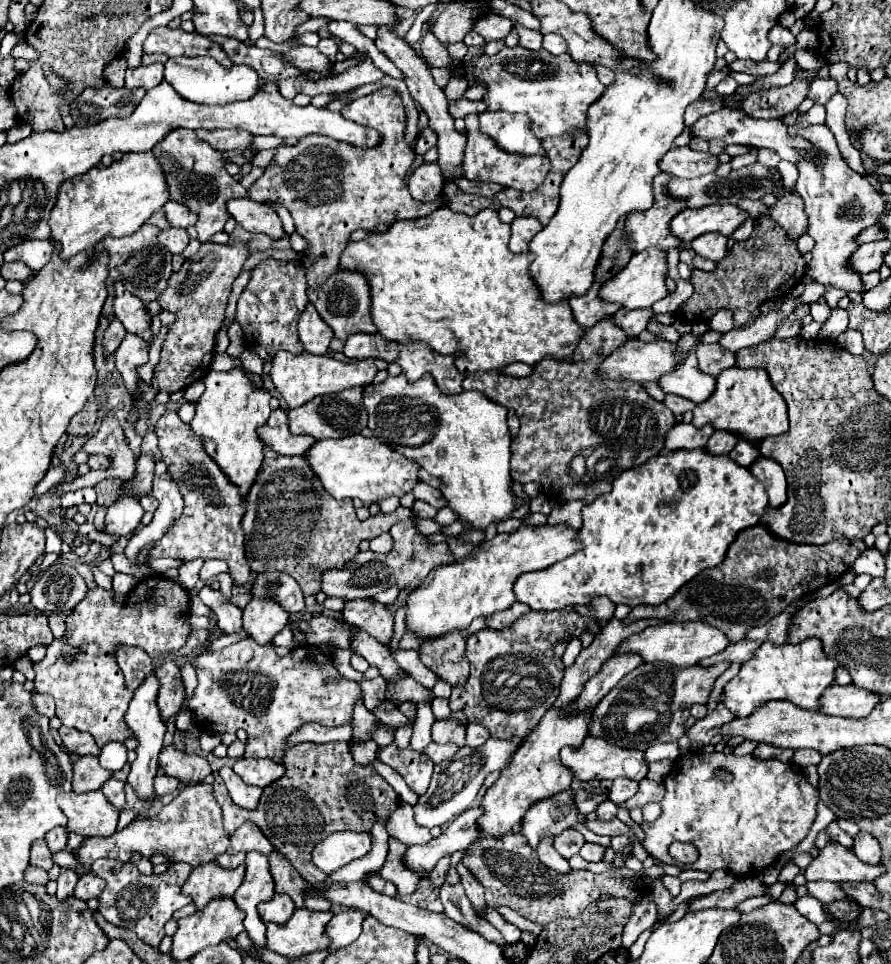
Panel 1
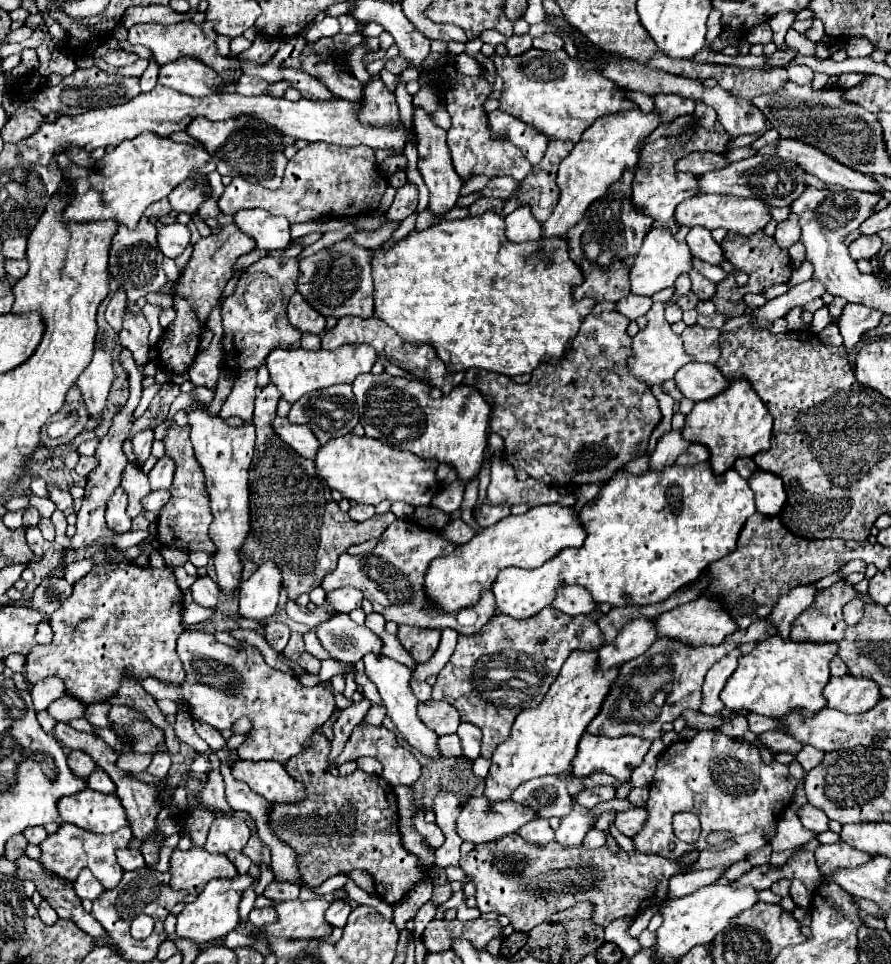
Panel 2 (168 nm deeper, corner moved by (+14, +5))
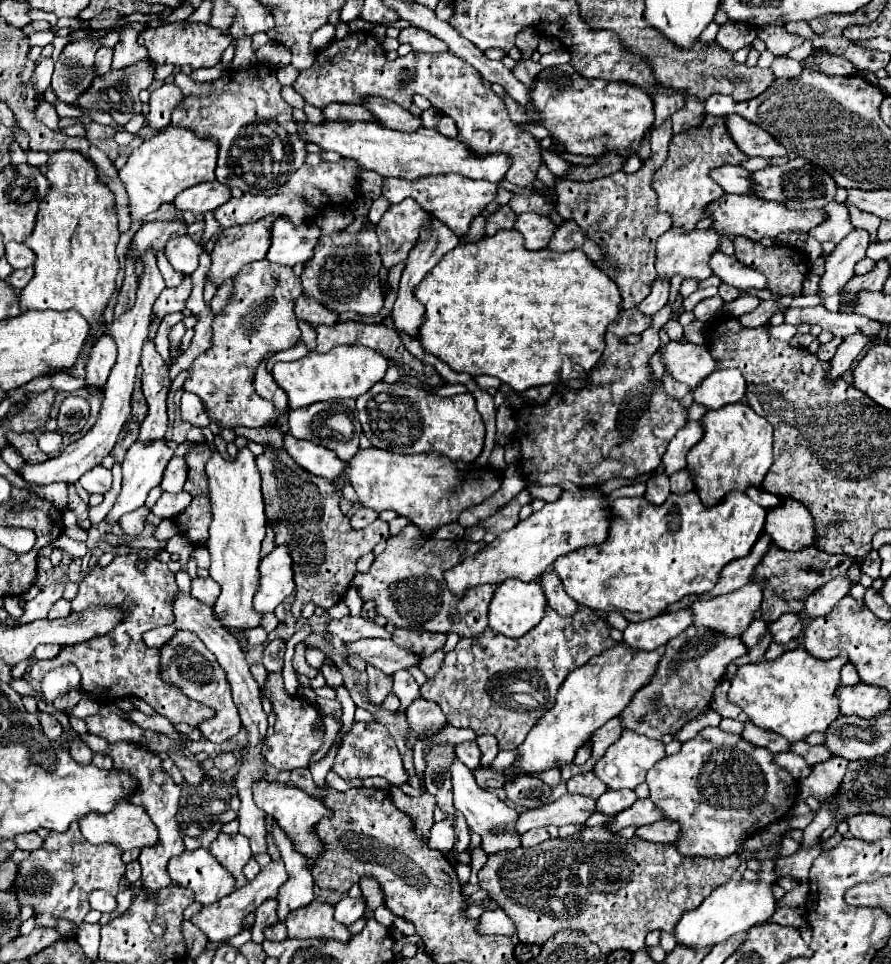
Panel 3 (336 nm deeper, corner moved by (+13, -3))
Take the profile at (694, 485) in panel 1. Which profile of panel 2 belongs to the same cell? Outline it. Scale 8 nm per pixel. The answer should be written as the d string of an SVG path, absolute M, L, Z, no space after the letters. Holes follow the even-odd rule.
M708 462L690 468L668 466L660 472L648 470L642 476L632 476L618 470L604 484L598 496L580 510L580 522L588 532L584 546L566 548L534 570L504 568L492 586L496 610L512 618L530 618L552 604L558 584L584 586L598 604L608 602L612 606L646 606L666 600L678 588L694 582L710 562L734 552L738 534L754 512L754 492L736 470L714 476Z

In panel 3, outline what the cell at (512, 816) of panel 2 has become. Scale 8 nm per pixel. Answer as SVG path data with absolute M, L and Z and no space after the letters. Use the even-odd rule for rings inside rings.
M565 794L563 798L541 806L537 810L525 810L515 822L515 832L525 834L531 828L547 828L551 824L585 824L585 820L595 812L595 800L579 794Z

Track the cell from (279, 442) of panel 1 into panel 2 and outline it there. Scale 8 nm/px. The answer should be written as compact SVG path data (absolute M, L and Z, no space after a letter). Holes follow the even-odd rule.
M276 418L274 420L274 430L276 434L288 444L292 446L300 456L314 460L318 450L320 450L320 442L314 438L314 434L310 430L306 430L306 426L296 426L290 424L288 418Z

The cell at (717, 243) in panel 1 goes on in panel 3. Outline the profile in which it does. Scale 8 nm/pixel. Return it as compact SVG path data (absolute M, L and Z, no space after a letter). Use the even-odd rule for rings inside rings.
M713 252L709 266L713 270L715 276L719 276L725 284L731 284L739 290L747 290L747 288L765 288L765 276L753 268L743 266L741 262L737 262L733 256L727 256L723 252Z

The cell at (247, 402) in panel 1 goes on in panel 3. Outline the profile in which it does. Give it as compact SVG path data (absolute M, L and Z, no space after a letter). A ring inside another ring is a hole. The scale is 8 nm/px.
M217 448L211 450L211 458L205 464L209 478L211 500L211 530L207 550L211 554L209 574L221 586L221 594L213 606L217 616L227 628L255 628L261 622L261 614L255 614L251 600L259 582L259 550L265 538L265 510L261 496L261 478L255 468L255 456L249 448L241 448L235 460L225 460Z

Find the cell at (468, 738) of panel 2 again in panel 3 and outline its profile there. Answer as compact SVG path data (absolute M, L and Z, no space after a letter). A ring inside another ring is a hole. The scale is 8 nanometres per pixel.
M487 734L487 736L477 736L475 742L477 742L479 750L481 750L481 766L489 766L493 762L493 758L497 756L497 752L499 752L495 738L491 738Z

